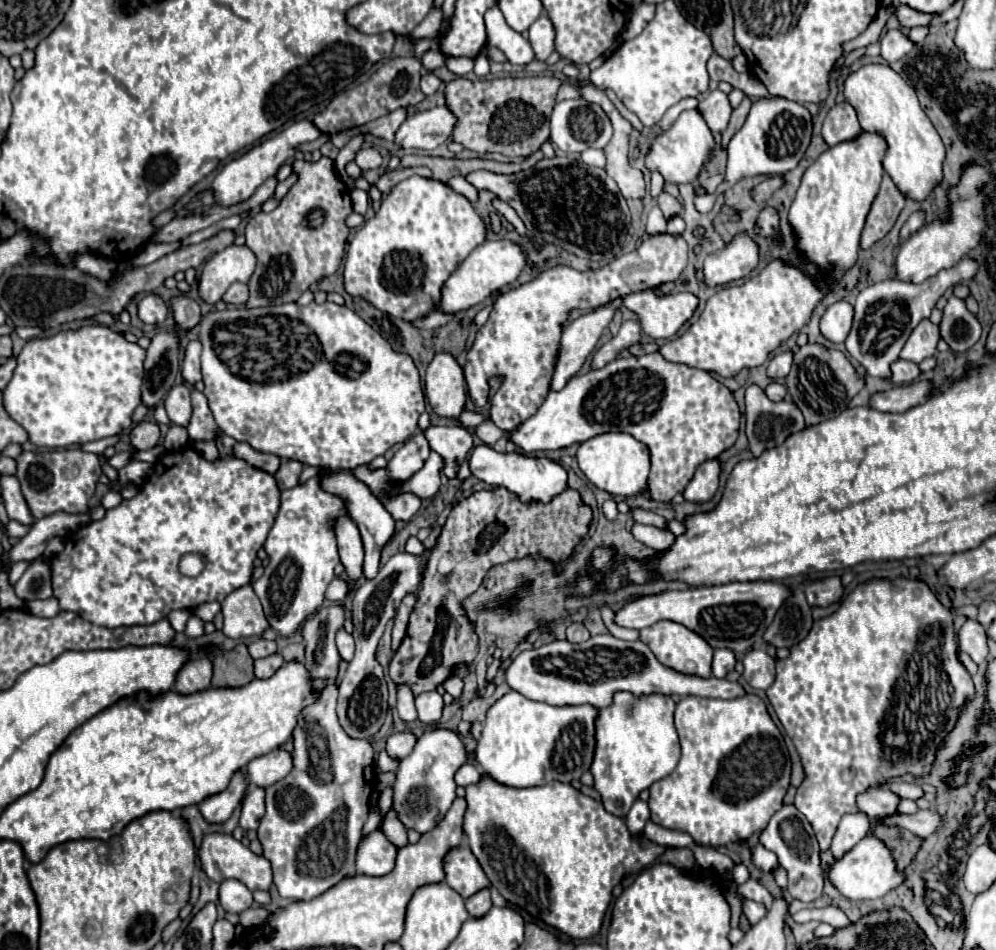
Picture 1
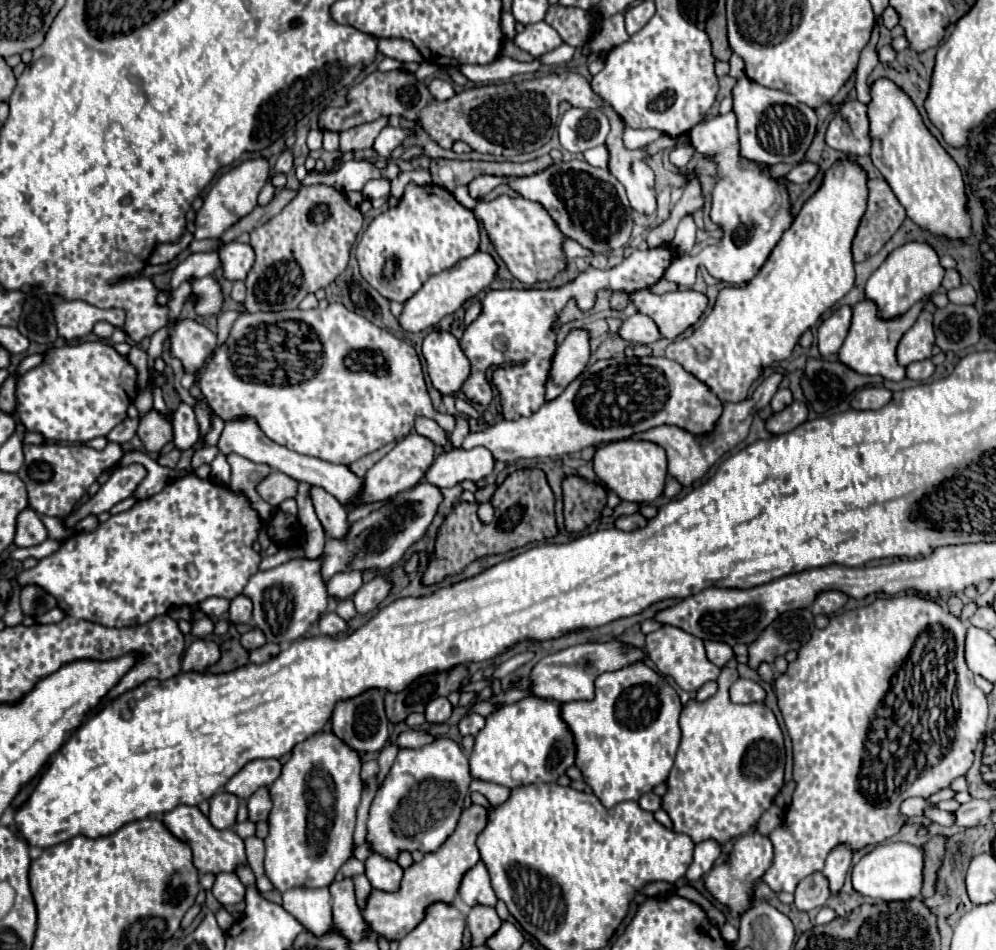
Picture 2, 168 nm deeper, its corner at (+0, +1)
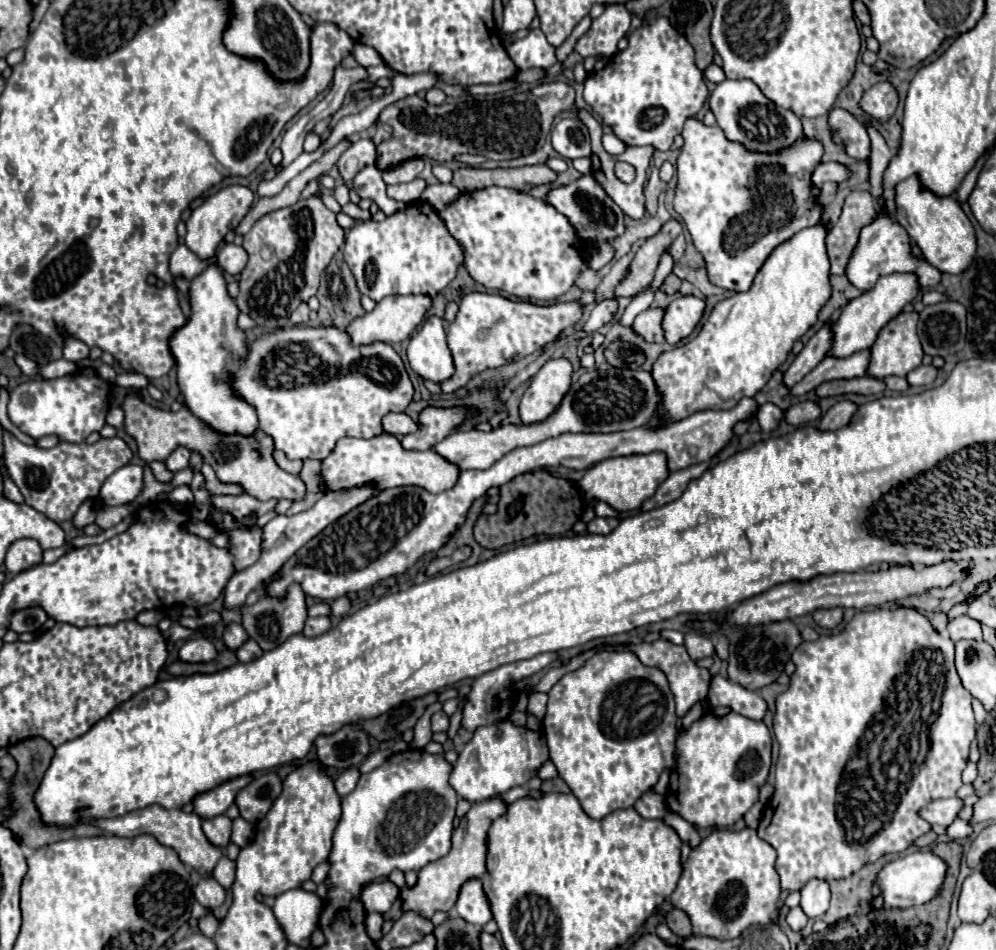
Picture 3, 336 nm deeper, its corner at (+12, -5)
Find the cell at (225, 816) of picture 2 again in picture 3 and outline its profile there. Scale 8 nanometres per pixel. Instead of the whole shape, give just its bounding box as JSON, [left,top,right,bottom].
[202,815,232,849]

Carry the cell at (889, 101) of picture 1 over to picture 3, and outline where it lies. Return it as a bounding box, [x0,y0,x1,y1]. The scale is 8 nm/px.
[896,177,976,275]

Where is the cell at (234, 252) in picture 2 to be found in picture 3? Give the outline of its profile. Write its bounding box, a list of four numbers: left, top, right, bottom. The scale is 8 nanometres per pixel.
[218,243,248,275]

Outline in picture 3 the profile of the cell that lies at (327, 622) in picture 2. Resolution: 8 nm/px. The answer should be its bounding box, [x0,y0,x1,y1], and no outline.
[304,617,330,637]

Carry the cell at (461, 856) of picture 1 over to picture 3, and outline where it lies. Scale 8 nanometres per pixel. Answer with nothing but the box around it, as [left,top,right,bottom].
[456,879,492,927]

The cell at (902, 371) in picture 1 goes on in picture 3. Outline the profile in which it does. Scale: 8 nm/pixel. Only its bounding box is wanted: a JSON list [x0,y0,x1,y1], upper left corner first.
[908,365,938,385]

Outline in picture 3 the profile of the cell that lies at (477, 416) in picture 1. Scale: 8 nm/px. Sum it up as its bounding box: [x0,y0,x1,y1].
[234,325,414,461]

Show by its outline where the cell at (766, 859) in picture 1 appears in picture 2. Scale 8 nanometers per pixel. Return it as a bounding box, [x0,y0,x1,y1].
[706,831,772,915]

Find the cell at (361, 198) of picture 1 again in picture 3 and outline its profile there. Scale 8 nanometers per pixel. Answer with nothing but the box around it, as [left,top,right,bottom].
[352,165,406,215]

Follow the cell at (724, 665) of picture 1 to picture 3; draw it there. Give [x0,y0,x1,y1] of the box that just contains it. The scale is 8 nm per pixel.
[684,631,714,661]

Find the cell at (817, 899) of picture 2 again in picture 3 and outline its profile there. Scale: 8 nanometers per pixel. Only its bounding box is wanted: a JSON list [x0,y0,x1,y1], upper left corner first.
[786,907,808,931]

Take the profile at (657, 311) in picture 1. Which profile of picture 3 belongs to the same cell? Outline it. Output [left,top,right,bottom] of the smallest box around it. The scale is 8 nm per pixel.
[662,297,706,343]

